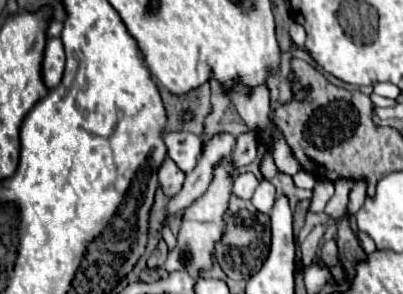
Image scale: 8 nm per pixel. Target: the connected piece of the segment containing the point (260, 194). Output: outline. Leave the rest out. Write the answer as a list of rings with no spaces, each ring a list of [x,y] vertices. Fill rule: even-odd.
[[[262,179],[254,191],[254,197],[252,197],[252,203],[258,211],[262,213],[270,213],[272,211],[272,205],[276,201],[276,189],[274,185],[268,181],[268,179]]]

